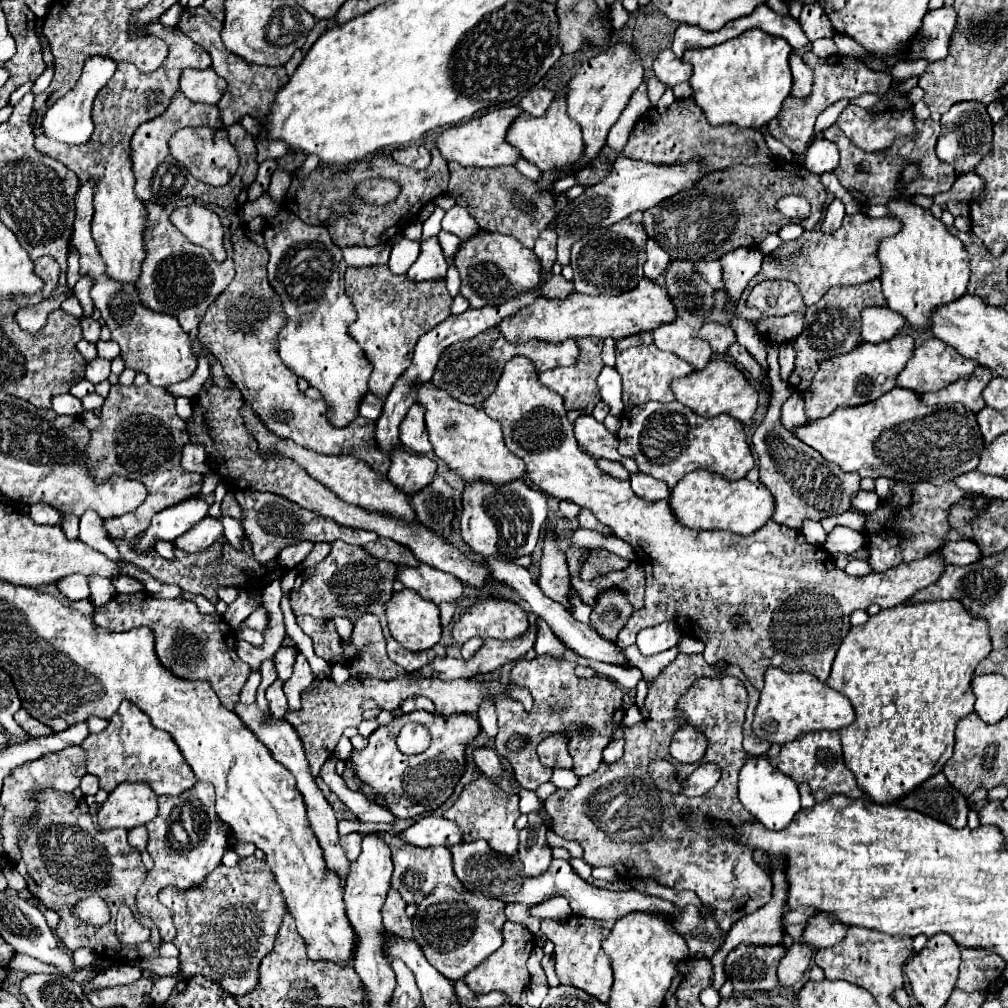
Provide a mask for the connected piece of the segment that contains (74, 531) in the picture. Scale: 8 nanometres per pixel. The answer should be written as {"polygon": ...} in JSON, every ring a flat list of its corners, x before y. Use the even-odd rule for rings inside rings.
{"polygon":[[64,514,62,516,62,532,68,536,68,538,78,538,78,516,72,516,72,514]]}

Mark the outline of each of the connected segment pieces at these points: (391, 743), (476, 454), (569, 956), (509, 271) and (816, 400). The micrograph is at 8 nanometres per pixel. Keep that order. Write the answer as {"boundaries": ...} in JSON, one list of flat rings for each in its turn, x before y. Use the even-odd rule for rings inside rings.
{"boundaries":[[[410,712,396,716,390,724,380,726,368,738,368,746,362,750,352,750,348,764,352,764,354,776,368,784,372,792,384,796,386,810,396,818,416,818,426,812,436,810,454,790,454,784,462,776,464,768,464,748,478,734,480,724,472,714,464,716,432,716,428,712],[418,722,430,730,430,746,422,754,406,756,398,750,396,738,404,724],[454,756,454,758,452,758]],[[430,382,418,388,416,400,426,408,426,428,436,456,444,460,446,466,464,480,464,484,484,482,504,486,512,480,526,480,524,462,506,448,500,424,488,418,482,408,452,400,452,396,440,392]],[[570,916,566,920,544,919,540,924,540,932,554,944,554,970,560,982,576,986,596,996,600,1002,608,1002,612,980,614,980,610,958,606,956,606,952,600,946,600,942,608,936,612,924,614,924,612,920,594,920,594,918,586,918,584,922,584,918,580,916]],[[476,232,468,240,462,240,456,252,456,270,462,278,462,296,470,302,470,308,482,308,488,304,502,304,504,300,538,286,540,266,536,254,522,246,516,238,500,232]],[[898,334,892,340,878,342,878,344,862,342,852,352,822,362,820,370,812,378,810,390,804,394,808,422,826,418,838,406,866,404,890,392,896,386,896,378,904,370,912,354,914,354,914,338,908,334]]]}

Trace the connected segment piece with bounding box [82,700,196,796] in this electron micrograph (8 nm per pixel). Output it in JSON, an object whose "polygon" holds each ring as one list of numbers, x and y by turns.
{"polygon":[[124,700,118,712,110,718,110,724,84,740,86,772,100,778,100,788,112,792,122,782,146,782,156,796,176,796,196,784,194,772,180,756,174,740,156,728,152,728,146,714,142,714,130,700]]}

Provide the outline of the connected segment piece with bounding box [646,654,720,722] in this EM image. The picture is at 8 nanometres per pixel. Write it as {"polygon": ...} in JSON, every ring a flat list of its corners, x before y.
{"polygon":[[678,654,674,662,670,662,658,678,652,682,646,696,646,710,650,712,650,720,662,722,674,716,676,700,690,688,690,684,700,676,716,676,720,674,714,666,706,664,702,654]]}

